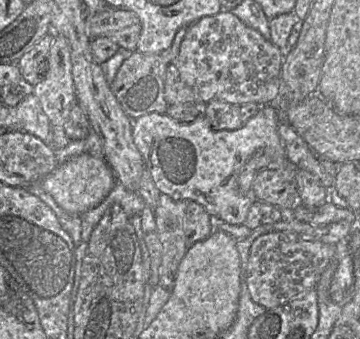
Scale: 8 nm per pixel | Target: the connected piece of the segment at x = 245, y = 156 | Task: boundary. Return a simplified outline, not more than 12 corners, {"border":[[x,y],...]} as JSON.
{"border":[[271,105],[235,130],[207,116],[132,121],[155,186],[244,223],[255,201],[238,177],[262,149],[296,171]]}

